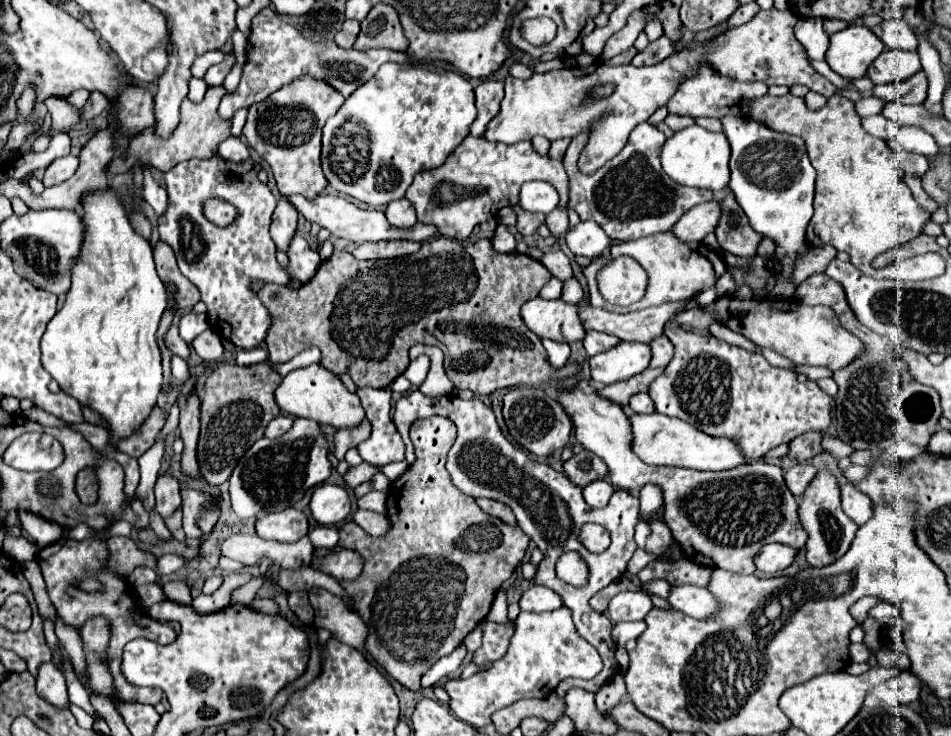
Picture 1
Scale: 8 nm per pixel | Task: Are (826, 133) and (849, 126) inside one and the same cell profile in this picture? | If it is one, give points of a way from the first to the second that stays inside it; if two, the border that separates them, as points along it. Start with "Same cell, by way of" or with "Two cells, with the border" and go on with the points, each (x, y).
Same cell, by way of (838, 130)

